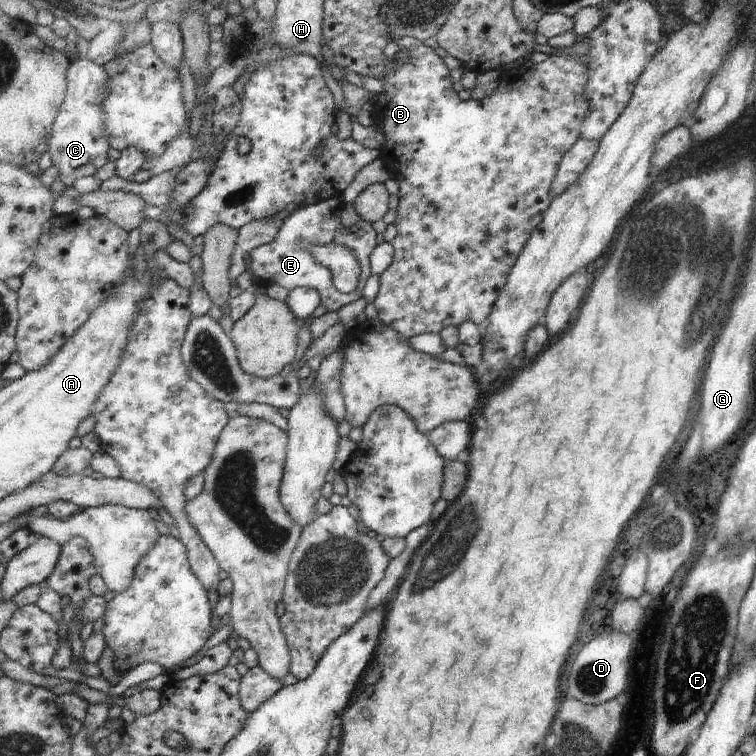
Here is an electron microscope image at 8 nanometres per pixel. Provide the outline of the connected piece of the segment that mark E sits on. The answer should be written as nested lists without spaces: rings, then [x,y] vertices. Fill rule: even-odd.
[[[333,197],[314,205],[300,207],[289,217],[284,219],[283,226],[279,230],[277,238],[273,242],[262,244],[250,251],[251,264],[249,268],[253,271],[261,284],[268,286],[278,284],[292,291],[295,288],[305,287],[317,290],[321,294],[321,304],[327,311],[336,311],[345,305],[354,303],[364,296],[364,290],[372,275],[371,255],[379,242],[377,232],[373,224],[360,218],[353,226],[345,227],[341,222],[341,212],[345,203],[340,197]],[[337,243],[347,246],[355,251],[355,256],[361,264],[362,274],[357,288],[352,293],[341,293],[333,284],[333,274],[329,268],[317,264],[317,261],[309,254],[309,246],[328,245]]]

